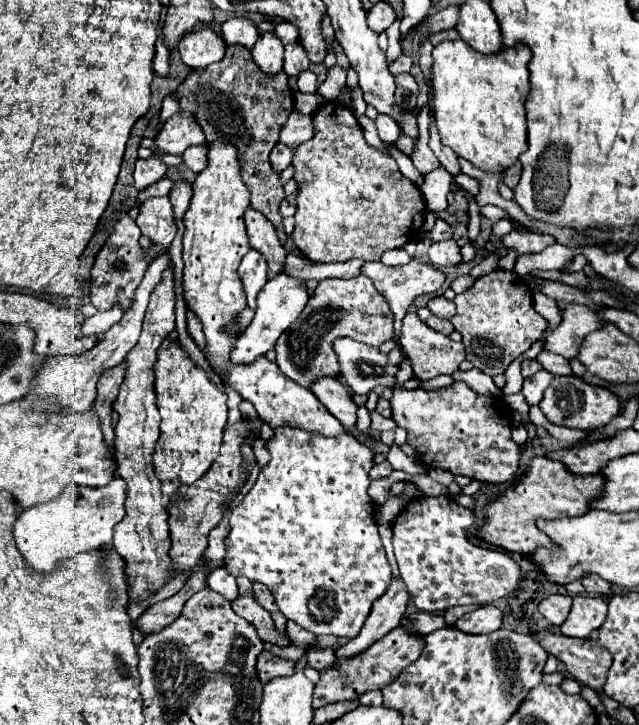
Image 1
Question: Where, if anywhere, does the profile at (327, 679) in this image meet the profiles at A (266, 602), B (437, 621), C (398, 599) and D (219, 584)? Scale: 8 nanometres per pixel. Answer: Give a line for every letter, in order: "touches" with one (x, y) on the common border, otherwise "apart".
A: apart
B: touches (412, 629)
C: touches (372, 644)
D: apart

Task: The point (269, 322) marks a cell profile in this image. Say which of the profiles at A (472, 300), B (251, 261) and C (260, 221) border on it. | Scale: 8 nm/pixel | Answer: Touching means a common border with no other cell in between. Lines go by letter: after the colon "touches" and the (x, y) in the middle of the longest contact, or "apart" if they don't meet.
A: apart
B: touches (259, 292)
C: touches (277, 274)

